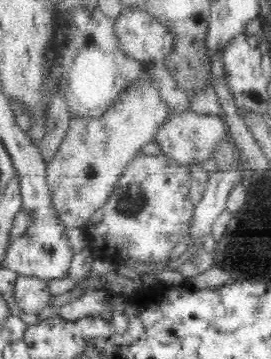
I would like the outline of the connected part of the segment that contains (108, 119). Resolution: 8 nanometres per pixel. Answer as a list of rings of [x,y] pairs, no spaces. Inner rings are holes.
[[[144,63],[142,77],[129,86],[100,117],[70,117],[66,136],[46,165],[53,209],[68,230],[85,230],[94,212],[106,203],[128,162],[141,154],[140,148],[145,143],[154,141],[157,129],[170,116],[170,108],[158,94],[149,65],[153,63]]]

